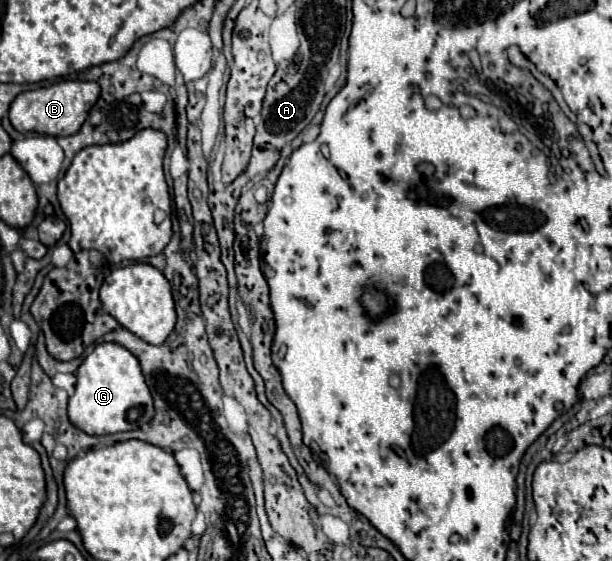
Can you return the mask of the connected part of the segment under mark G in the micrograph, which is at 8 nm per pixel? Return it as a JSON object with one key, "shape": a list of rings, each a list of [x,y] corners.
{"shape":[[[100,343],[76,373],[76,393],[70,397],[70,421],[88,435],[134,431],[154,417],[152,393],[144,381],[140,361],[118,343]]]}

